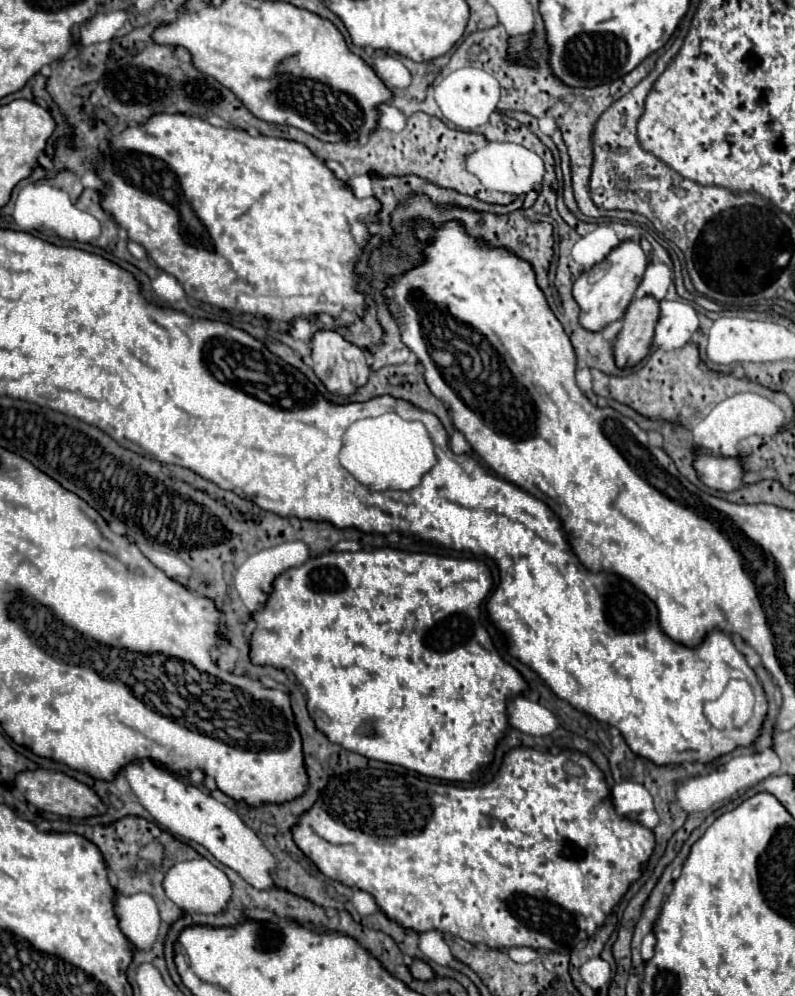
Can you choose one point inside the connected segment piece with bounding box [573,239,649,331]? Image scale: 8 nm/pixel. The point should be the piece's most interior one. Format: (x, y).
(603, 293)

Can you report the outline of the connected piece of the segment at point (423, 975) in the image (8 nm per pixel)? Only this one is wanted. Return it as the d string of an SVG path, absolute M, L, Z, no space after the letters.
M413 959L413 963L411 963L411 973L413 973L413 977L415 979L433 979L433 971L431 971L431 967L425 963L425 961L421 961L421 959Z

